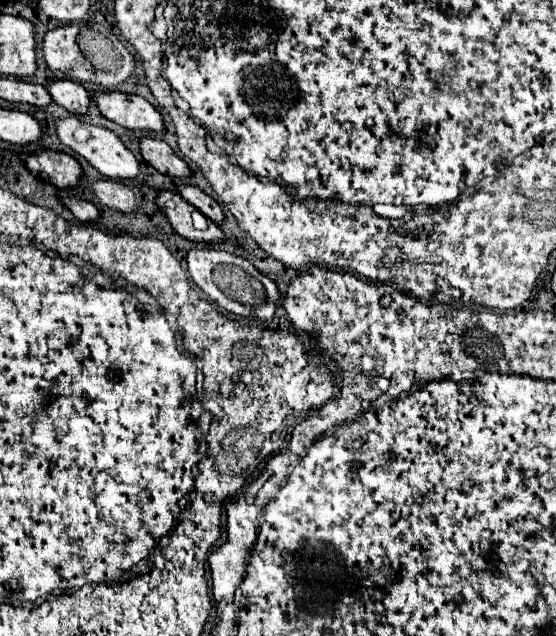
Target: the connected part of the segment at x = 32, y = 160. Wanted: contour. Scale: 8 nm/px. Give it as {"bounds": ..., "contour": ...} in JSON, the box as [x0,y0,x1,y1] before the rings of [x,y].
{"bounds":[22,150,84,190],"contour":[[[42,150],[38,154],[22,156],[22,160],[26,162],[28,170],[34,176],[42,178],[44,182],[48,182],[60,190],[78,186],[82,180],[82,174],[84,174],[78,160],[74,156],[62,154],[62,152]]]}

